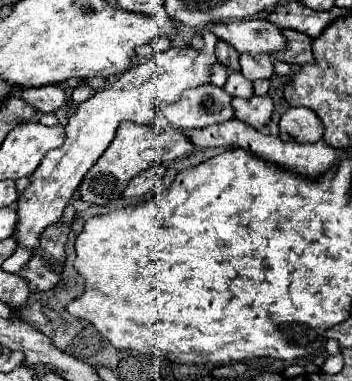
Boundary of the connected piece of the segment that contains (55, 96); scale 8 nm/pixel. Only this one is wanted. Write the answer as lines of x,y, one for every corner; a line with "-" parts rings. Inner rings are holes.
42,86
42,88
28,88
16,94
24,98
30,106
38,108
40,112
58,112
62,106
68,104
66,94
58,86

